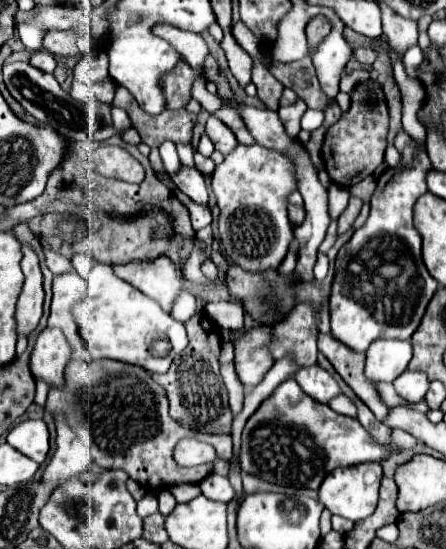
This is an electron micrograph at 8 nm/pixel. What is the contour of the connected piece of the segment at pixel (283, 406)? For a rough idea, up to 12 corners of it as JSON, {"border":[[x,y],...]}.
{"border":[[286,379],[242,431],[242,471],[318,489],[380,461],[358,419]]}

